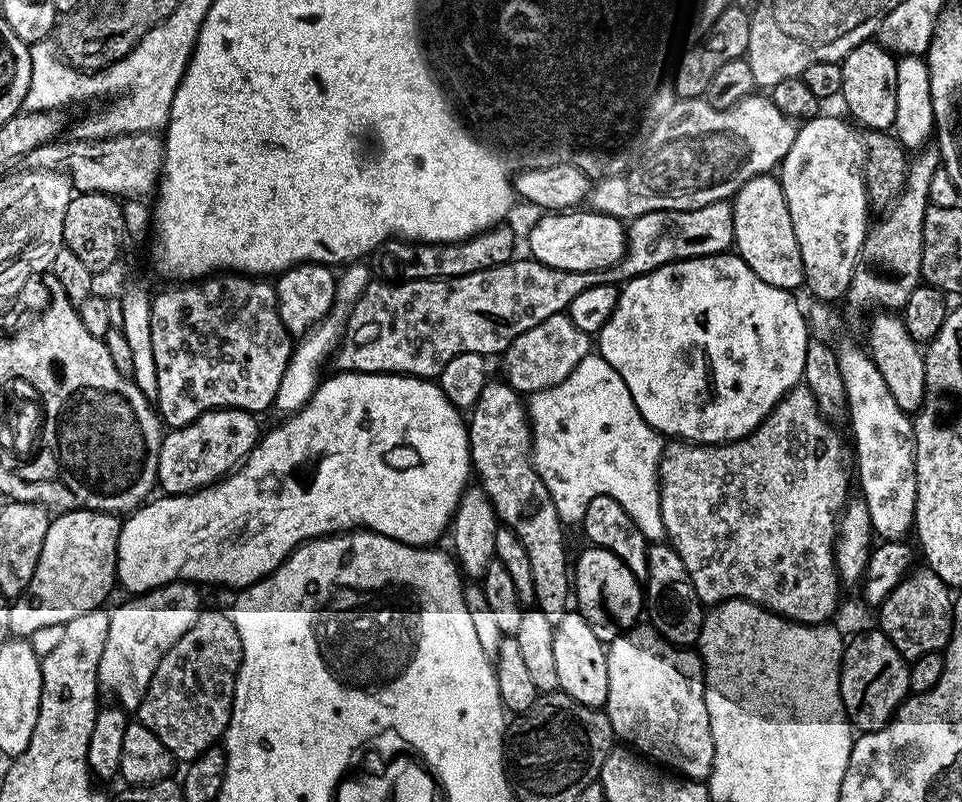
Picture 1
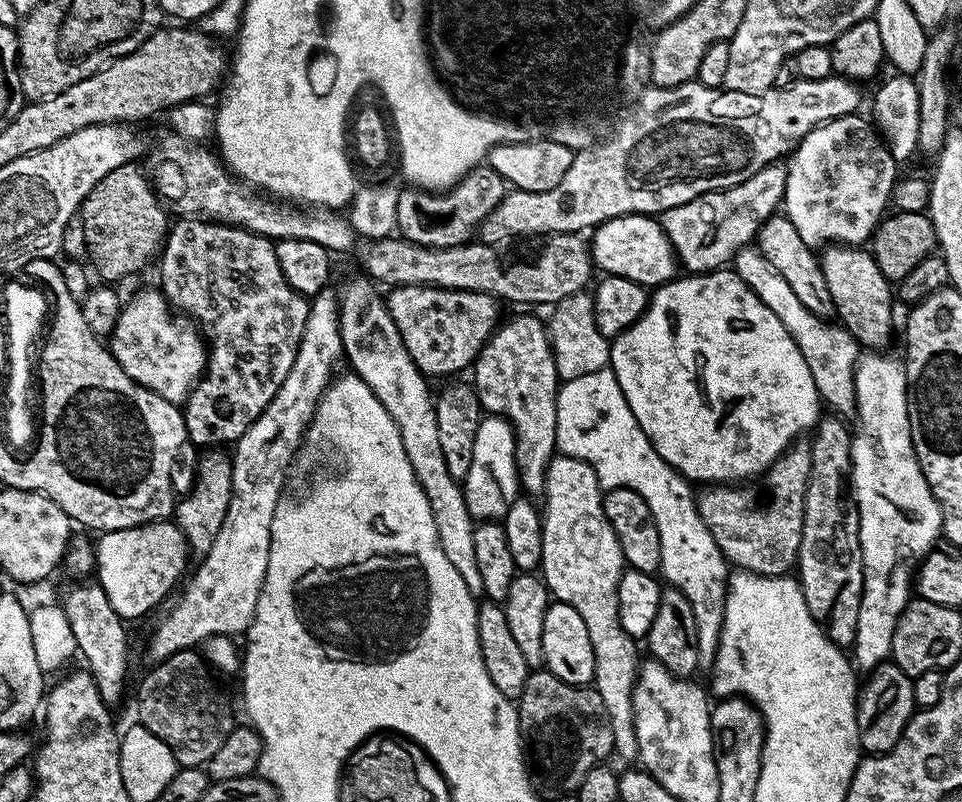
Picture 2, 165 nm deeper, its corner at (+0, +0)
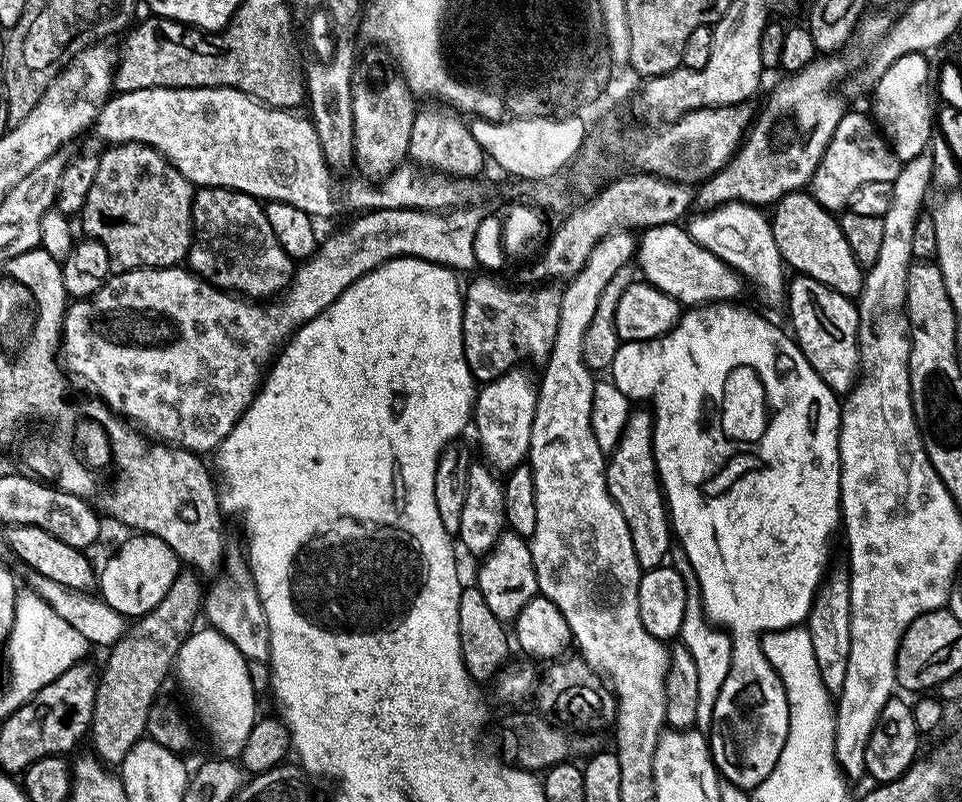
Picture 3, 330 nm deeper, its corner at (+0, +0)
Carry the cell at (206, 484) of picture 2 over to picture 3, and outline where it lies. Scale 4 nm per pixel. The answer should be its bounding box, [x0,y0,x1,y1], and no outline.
[90,570,205,766]

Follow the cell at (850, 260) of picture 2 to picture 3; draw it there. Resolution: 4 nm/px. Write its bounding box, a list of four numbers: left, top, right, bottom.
[770,190,865,297]

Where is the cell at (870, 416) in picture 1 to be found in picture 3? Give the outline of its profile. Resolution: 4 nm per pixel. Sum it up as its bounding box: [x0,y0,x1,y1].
[686,204,786,308]

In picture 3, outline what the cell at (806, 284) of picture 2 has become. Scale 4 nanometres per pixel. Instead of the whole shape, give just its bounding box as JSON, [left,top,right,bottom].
[786,275,860,394]

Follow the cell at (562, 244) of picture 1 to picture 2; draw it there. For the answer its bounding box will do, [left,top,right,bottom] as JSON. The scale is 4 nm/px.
[590,214,677,286]

